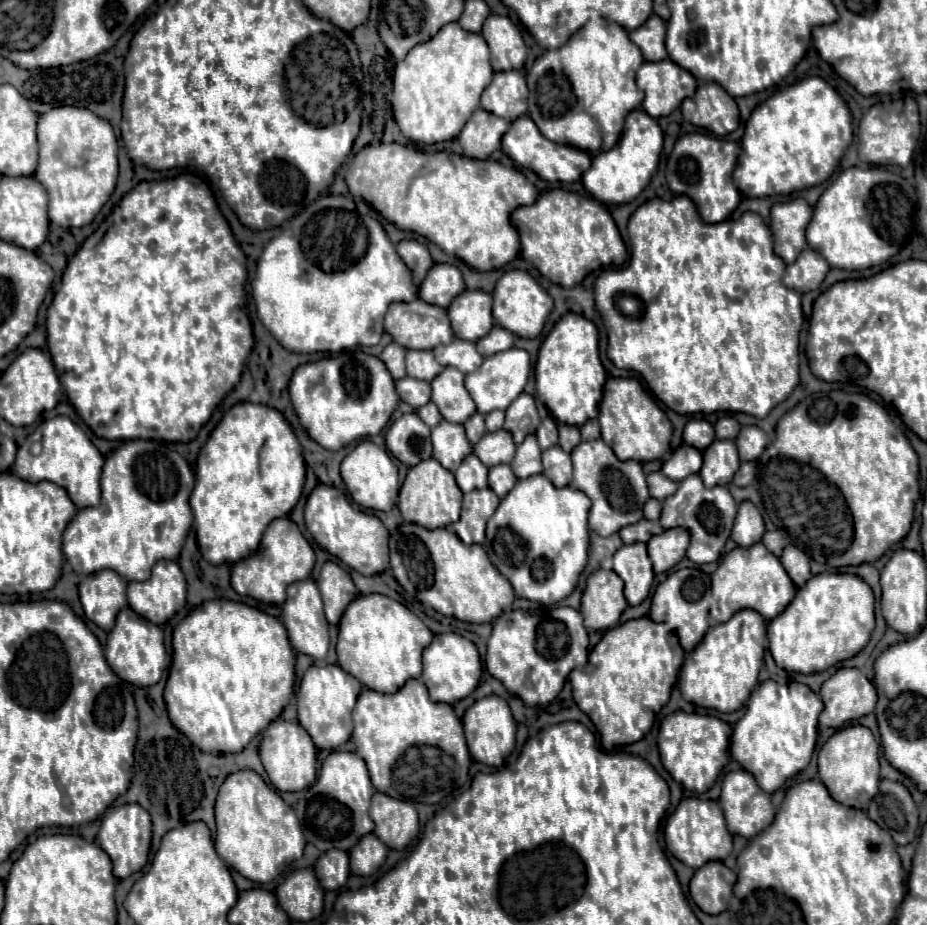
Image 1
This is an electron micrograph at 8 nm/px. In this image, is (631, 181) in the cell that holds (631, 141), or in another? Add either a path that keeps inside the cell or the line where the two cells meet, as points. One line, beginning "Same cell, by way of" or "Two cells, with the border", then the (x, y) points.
Same cell, by way of (629, 168)

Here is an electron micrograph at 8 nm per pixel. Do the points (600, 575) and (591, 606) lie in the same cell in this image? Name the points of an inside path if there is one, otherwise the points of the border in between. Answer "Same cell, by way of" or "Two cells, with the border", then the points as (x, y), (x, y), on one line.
Same cell, by way of (593, 585), (594, 606)

